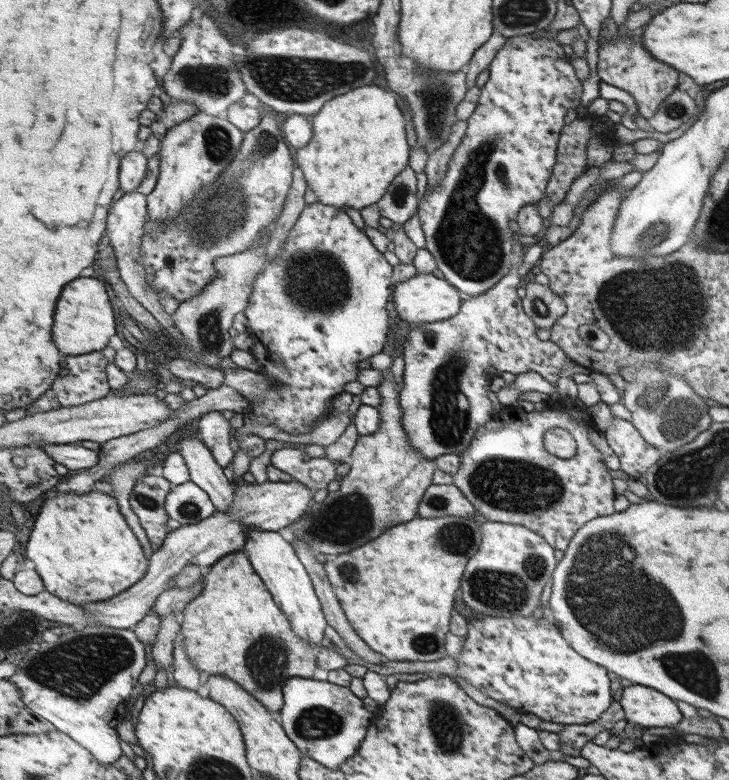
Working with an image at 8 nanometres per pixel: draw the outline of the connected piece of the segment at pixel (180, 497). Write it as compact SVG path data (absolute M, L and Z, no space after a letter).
M194 481L176 485L168 495L167 509L183 526L200 524L220 511L211 494Z

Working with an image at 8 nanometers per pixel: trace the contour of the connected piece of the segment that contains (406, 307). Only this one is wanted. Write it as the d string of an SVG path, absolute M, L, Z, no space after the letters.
M418 273L412 279L399 283L397 290L394 291L396 312L402 320L410 324L432 323L452 318L458 314L458 308L463 299L460 298L460 289L446 280L436 278L432 273Z

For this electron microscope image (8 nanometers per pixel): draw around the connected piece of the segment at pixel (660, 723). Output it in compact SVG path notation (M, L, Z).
M632 684L623 689L619 704L627 722L644 729L673 727L682 720L676 702L658 689Z

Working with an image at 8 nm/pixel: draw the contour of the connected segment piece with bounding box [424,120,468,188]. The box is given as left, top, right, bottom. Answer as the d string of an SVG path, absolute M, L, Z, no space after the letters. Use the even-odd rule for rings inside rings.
M458 120L458 124L454 124L454 132L450 134L448 141L442 145L442 148L436 150L434 154L429 155L424 170L428 180L427 188L436 188L442 183L448 170L451 156L454 150L461 144L467 128L467 120Z

